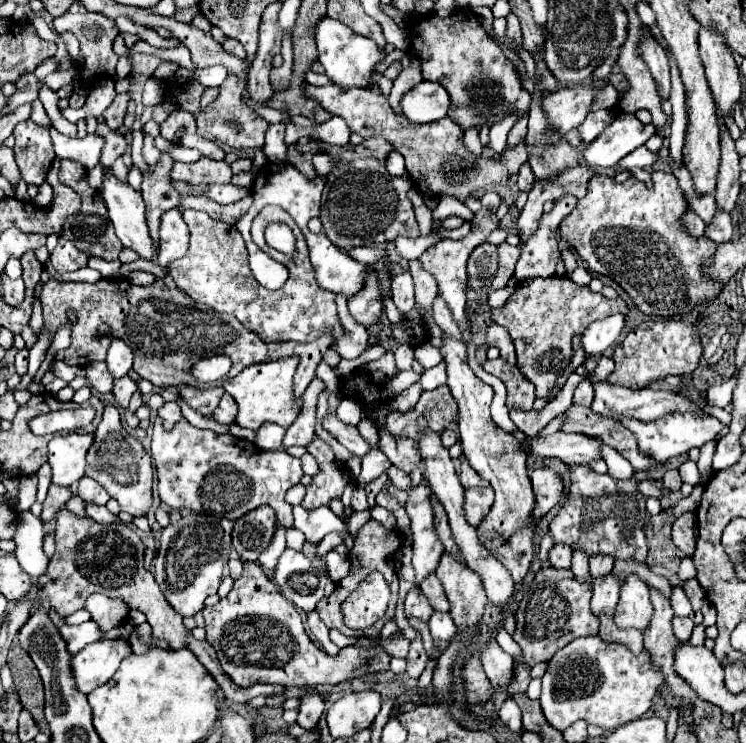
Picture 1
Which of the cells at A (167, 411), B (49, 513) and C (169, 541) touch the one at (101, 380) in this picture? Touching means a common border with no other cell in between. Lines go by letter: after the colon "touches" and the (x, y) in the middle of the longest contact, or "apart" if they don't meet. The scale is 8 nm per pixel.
A: apart
B: apart
C: apart

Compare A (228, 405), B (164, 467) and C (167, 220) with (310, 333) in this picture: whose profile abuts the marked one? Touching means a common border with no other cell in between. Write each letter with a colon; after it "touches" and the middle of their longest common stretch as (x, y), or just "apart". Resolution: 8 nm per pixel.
A: apart
B: apart
C: touches (188, 242)

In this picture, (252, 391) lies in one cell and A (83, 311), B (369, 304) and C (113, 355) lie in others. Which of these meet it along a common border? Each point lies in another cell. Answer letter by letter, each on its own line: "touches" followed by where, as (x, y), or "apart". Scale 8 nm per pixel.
A: touches (293, 375)
B: apart
C: apart

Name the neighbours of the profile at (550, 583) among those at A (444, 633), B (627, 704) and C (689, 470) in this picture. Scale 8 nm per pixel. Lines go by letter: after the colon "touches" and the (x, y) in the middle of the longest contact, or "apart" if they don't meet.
A: apart
B: touches (569, 643)
C: apart

